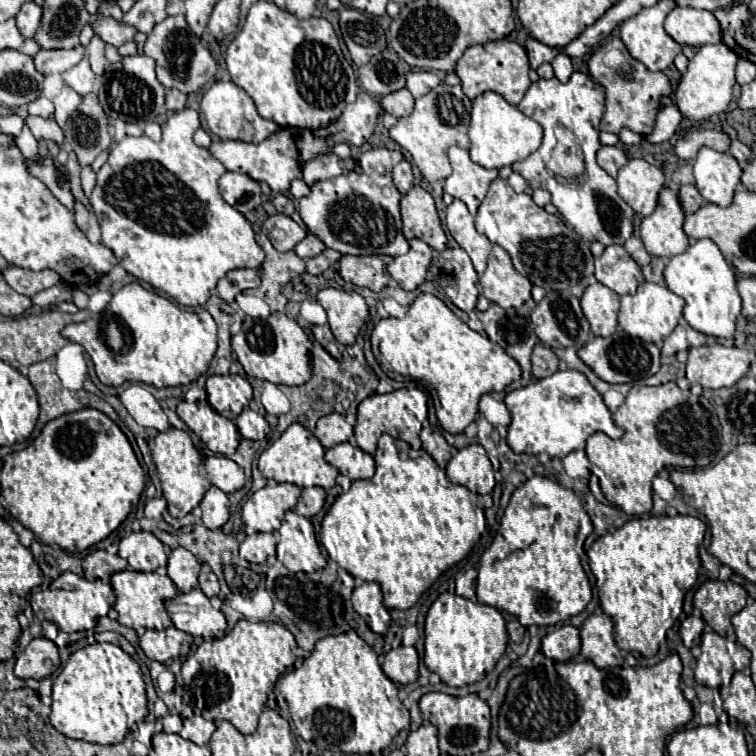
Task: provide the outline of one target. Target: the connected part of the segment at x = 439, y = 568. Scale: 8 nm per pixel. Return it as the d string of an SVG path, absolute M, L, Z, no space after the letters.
M383 434L373 458L377 464L375 476L371 480L355 480L327 510L321 522L321 542L329 556L351 576L365 582L377 582L383 590L383 604L387 608L407 610L417 604L421 594L447 568L469 554L473 544L487 529L485 513L477 506L477 495L463 486L452 484L445 470L439 468L425 450L413 450L403 440Z

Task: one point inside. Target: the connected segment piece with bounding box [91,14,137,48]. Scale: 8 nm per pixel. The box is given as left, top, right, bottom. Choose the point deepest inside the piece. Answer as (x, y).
(113, 32)

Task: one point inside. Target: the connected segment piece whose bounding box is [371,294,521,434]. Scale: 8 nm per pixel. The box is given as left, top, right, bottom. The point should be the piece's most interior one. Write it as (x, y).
(430, 343)

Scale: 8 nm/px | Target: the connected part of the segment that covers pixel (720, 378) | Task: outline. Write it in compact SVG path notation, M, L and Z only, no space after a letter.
M699 346L689 350L687 380L703 388L725 388L749 372L749 352L737 346Z

